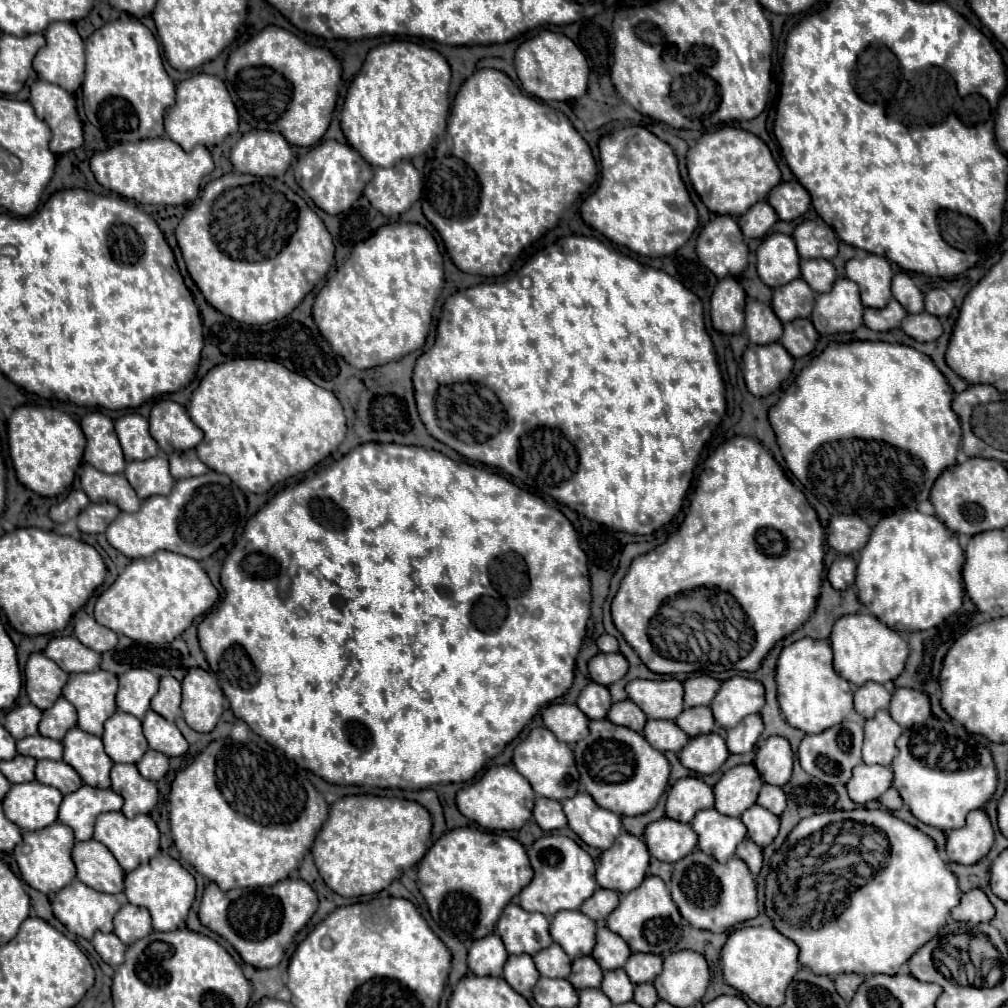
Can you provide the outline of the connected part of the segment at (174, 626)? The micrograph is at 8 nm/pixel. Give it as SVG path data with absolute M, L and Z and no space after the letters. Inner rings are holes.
M157 551L151 557L133 559L117 581L99 595L95 619L139 643L171 643L197 615L211 609L217 597L217 589L195 559L173 551Z

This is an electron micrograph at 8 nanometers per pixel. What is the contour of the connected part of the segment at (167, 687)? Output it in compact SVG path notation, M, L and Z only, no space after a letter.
M161 677L159 691L151 699L151 709L167 721L175 721L181 713L181 683L175 677Z

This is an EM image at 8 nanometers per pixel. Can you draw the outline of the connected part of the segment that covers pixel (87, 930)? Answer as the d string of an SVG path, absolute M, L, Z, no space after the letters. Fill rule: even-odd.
M73 881L71 885L63 887L61 891L57 891L53 895L53 913L55 917L75 935L81 935L85 939L93 939L95 931L103 931L103 933L111 933L113 931L113 915L119 911L119 901L115 895L109 893L101 893L95 891L91 887L87 887L81 881Z

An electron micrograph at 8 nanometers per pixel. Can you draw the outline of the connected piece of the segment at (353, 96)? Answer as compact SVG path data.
M391 41L373 47L367 53L359 75L353 79L341 109L341 129L347 137L347 143L361 151L363 159L373 167L391 167L397 163L397 159L411 159L421 155L445 131L449 111L449 81L449 63L435 49L413 41Z

